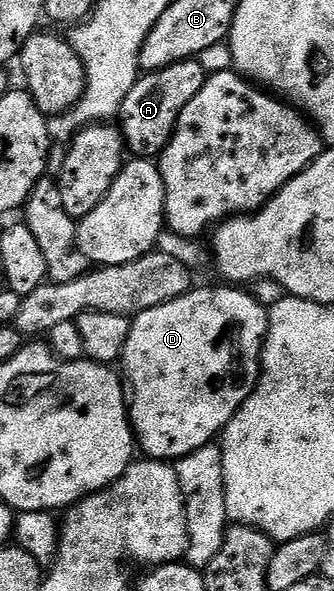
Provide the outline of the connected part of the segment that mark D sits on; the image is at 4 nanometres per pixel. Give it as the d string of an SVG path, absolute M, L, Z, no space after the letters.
M197 286L194 287L193 291L175 298L175 302L167 302L163 306L143 310L138 316L132 317L127 334L127 346L121 355L119 368L122 368L120 371L123 373L123 383L127 389L129 425L133 428L133 435L140 451L142 448L145 451L142 453L148 459L176 462L182 460L187 454L214 443L215 437L224 432L233 415L239 410L239 406L243 406L245 399L257 389L257 378L261 374L261 351L265 349L265 336L269 332L269 313L266 305L260 304L248 291L237 286L225 287L229 288L201 288L201 286Z

